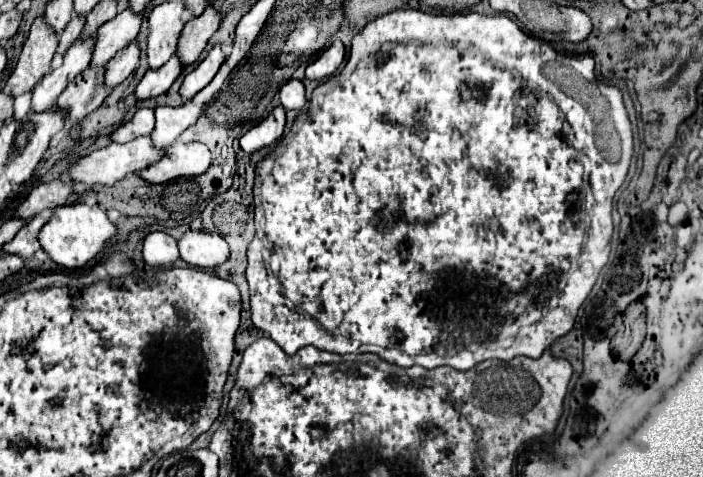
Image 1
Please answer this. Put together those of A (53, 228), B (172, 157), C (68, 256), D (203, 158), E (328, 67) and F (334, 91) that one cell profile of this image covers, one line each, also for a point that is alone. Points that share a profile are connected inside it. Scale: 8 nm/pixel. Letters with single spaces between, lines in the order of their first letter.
A C
B D
E
F

